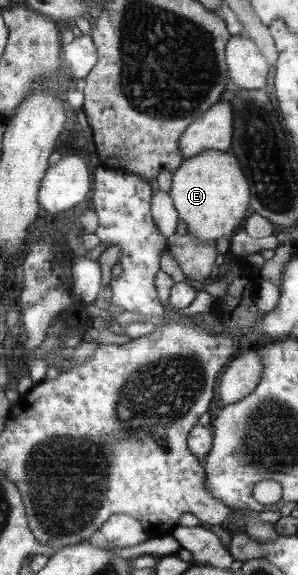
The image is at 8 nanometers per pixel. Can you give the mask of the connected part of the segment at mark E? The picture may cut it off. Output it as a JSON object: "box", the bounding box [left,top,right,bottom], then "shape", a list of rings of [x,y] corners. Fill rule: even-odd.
{"box":[170,150,251,244],"shape":[[[208,150],[195,158],[185,160],[175,172],[170,195],[174,198],[181,220],[199,240],[215,240],[224,244],[234,236],[249,217],[251,188],[241,170],[239,160],[222,150]]]}

